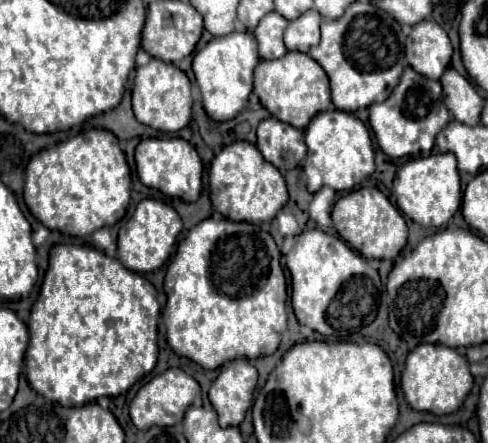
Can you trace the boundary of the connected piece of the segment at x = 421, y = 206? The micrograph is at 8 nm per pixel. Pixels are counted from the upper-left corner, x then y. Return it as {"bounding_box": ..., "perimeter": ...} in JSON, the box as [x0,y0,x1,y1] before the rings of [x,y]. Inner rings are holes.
{"bounding_box":[393,153,462,227],"perimeter":[[[435,153],[425,159],[407,161],[395,175],[393,195],[399,209],[423,227],[445,225],[462,203],[461,181],[453,153]]]}

